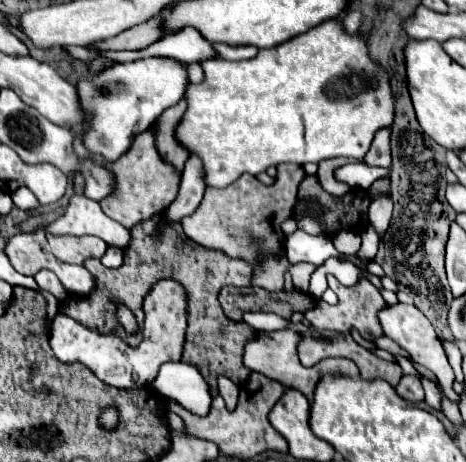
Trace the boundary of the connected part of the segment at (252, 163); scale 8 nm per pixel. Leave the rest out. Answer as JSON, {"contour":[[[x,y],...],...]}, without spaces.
{"contour":[[[342,20],[324,22],[284,44],[260,50],[258,56],[250,60],[206,60],[202,62],[202,68],[206,72],[206,80],[202,84],[188,86],[188,110],[178,124],[176,136],[188,152],[202,158],[208,186],[226,188],[244,172],[256,176],[282,162],[302,166],[338,156],[364,158],[374,132],[390,126],[394,120],[390,72],[370,58],[366,36],[358,32],[348,34]]]}

